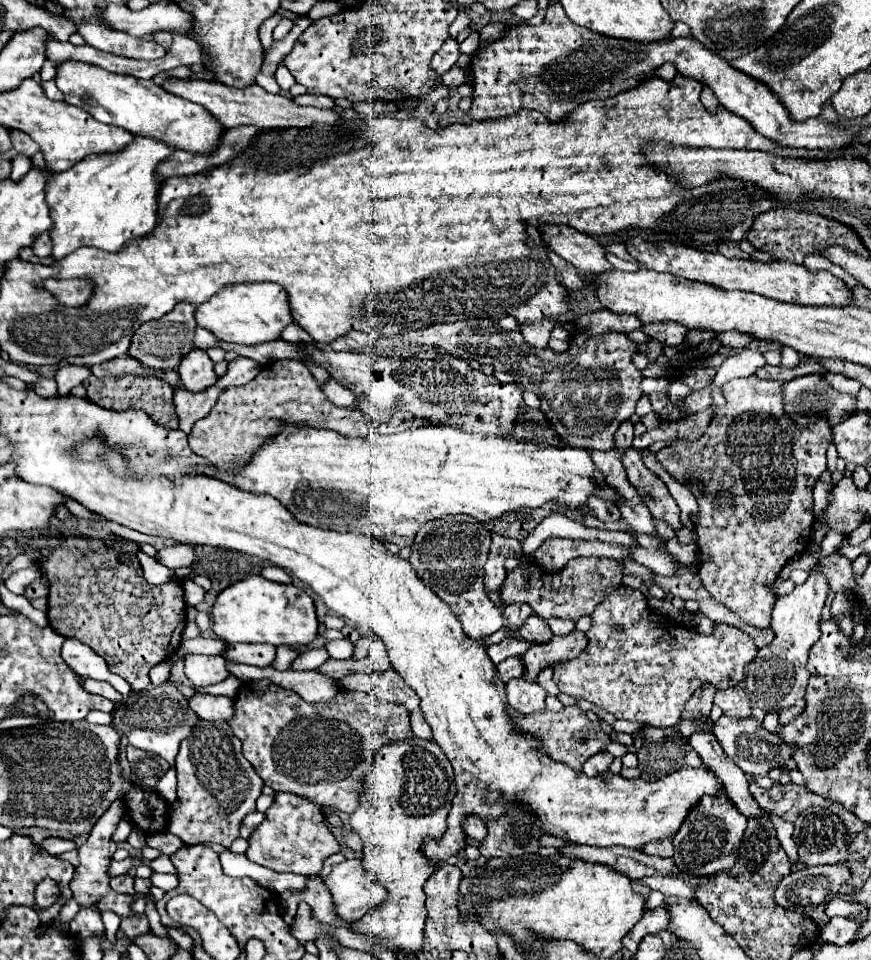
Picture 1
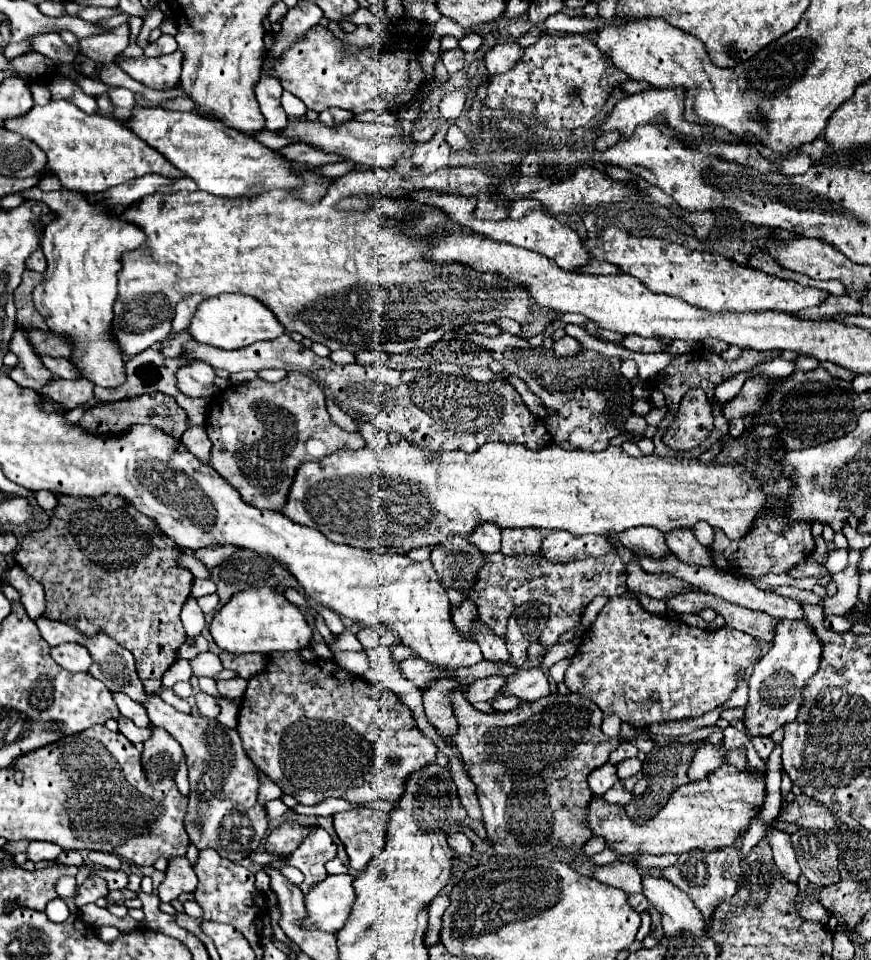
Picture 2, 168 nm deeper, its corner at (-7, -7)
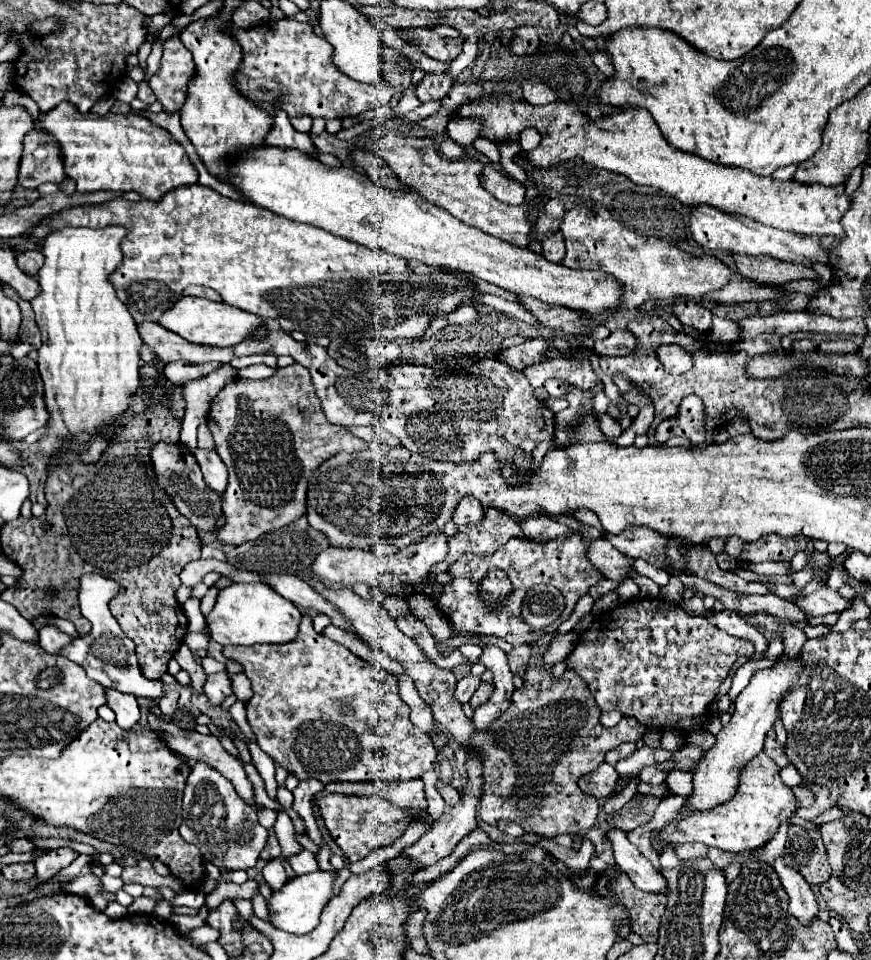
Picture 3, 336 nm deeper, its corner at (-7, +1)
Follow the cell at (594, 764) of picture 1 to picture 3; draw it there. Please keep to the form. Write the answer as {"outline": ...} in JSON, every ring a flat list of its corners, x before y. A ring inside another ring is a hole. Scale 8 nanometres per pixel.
{"outline":[[605,762,605,764,601,764,595,772,583,776,583,778,579,780,579,788,581,788,583,792,587,792,587,794,603,800,603,798,607,798,607,796,613,794,613,788,615,788,617,778,619,778,617,770,615,770,611,764]]}

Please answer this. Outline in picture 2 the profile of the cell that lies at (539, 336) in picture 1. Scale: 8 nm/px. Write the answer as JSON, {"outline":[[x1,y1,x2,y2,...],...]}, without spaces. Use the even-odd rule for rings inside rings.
{"outline":[[499,318,499,320,491,322,491,324,499,326,499,328,501,328,501,332,507,332,507,334,513,334,513,336,517,336,517,334,521,332,521,326,519,326,517,322,513,322,513,320,505,320,505,318]]}

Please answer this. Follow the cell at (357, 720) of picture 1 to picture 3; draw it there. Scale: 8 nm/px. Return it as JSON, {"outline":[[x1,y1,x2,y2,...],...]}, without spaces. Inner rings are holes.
{"outline":[[303,616,293,642,225,646,223,656,241,662,245,676,251,680,253,696,247,702,247,718,259,748,297,780,317,778,323,784,365,780,405,782,421,778,427,770,435,768,437,750,433,740,409,722,409,708,397,694,395,676,371,666,323,634,317,634,309,616]]}

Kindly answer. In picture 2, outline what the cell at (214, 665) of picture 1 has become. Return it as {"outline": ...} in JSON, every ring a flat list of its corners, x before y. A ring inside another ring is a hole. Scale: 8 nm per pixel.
{"outline":[[233,678,233,680,219,680,217,682,217,690,219,690,219,694,221,696,225,696,225,698,241,698,241,694,237,692,239,688,245,688,247,686,247,680,243,680,243,678]]}

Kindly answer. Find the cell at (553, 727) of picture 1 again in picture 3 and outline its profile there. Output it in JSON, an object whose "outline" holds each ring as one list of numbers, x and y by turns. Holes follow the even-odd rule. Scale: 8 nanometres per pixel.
{"outline":[[307,578,307,582,317,592,321,592,329,602,333,602,351,620,355,630,359,634,363,634,371,646,375,646,375,650,383,650,387,656,397,660,405,668,405,674,415,680,415,688,417,688,419,696,433,710,433,718,455,738,455,742,467,754,475,752,475,756,481,756,485,784,483,784,483,796,479,802,479,818,483,822,497,826,499,820,507,820,507,822,519,824,525,832,535,832,535,834,545,834,545,836,585,834,589,828,595,826,595,820,599,814,599,804,593,796,587,796,585,792,581,792,577,782,581,776,593,772,599,764,603,764,603,758,611,748,615,748,623,742,635,742,637,738,641,738,643,732,647,730,643,724,639,724,635,718,623,718,623,722,617,724,615,728,603,728,603,724,599,724,601,710,595,704,595,698,591,696,587,684,573,670,567,670,563,674,563,678,557,680,557,678,549,676,541,666,529,666,525,672,525,682,521,688,517,688,513,692,507,712,503,712,497,720,493,720,493,724,487,730,479,732,473,726,473,722,463,714,461,704,453,698,453,690,455,690,455,682,457,682,455,674,451,670,443,670,443,668,435,666,433,662,429,662,427,654,415,644,415,640,405,636,397,628,395,620,391,616,387,616,385,608,379,602,367,604,359,596,355,596,353,590,347,590,347,588,329,590,321,582,315,582,313,578]]}

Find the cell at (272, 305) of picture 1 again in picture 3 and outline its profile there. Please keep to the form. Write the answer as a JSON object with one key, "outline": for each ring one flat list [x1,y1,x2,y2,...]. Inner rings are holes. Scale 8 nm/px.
{"outline":[[183,296,173,308,169,308,161,316,159,324,171,332,183,336,189,342,211,344,211,346,233,346,233,344,239,344,245,338,249,338,251,332,255,332,255,328,263,326,263,318,253,316,251,312,243,312,239,308,231,308,225,302,211,302,207,298]]}

